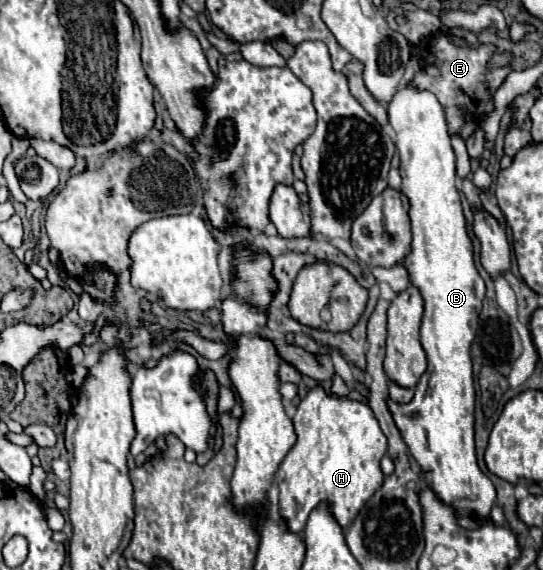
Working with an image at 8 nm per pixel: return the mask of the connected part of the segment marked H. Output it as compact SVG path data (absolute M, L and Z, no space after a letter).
M314 388L298 404L292 418L296 444L290 448L276 472L280 488L278 514L286 522L286 530L300 534L314 508L326 504L342 530L354 522L364 504L382 486L380 460L386 454L388 442L370 406L350 398L336 398Z

